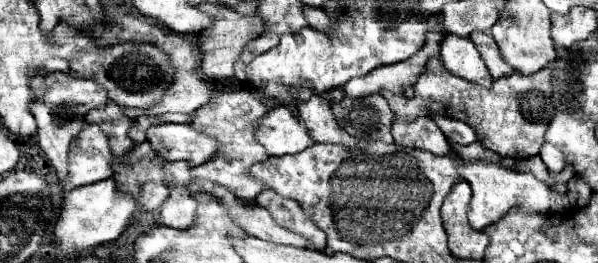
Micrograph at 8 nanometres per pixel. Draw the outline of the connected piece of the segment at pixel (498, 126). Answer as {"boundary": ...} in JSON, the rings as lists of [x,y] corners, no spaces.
{"boundary":[[[430,60],[424,74],[418,76],[418,82],[414,84],[414,98],[400,102],[398,116],[402,116],[402,120],[414,120],[414,116],[436,112],[440,116],[464,120],[474,128],[478,142],[486,149],[504,158],[532,158],[540,154],[544,132],[552,116],[554,106],[550,94],[550,68],[528,76],[514,72],[508,78],[494,80],[490,88],[484,88],[452,76],[440,60]]]}

